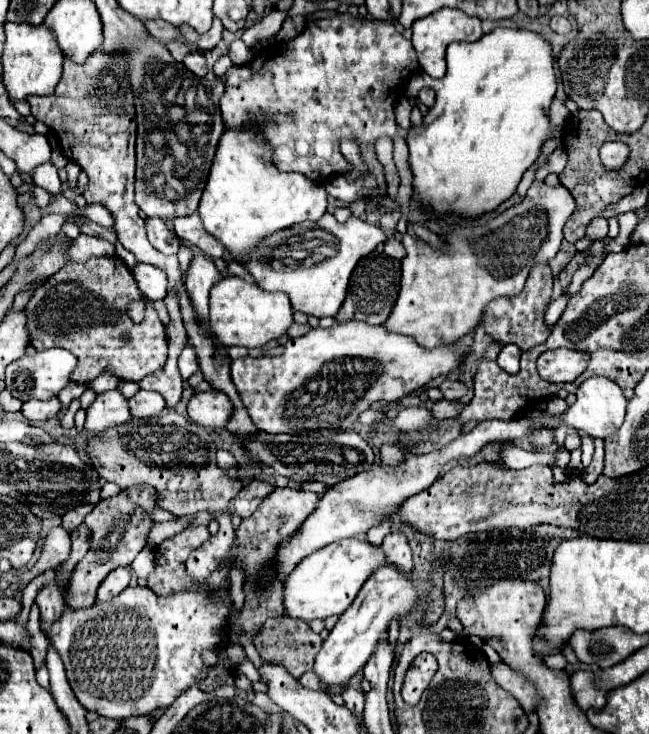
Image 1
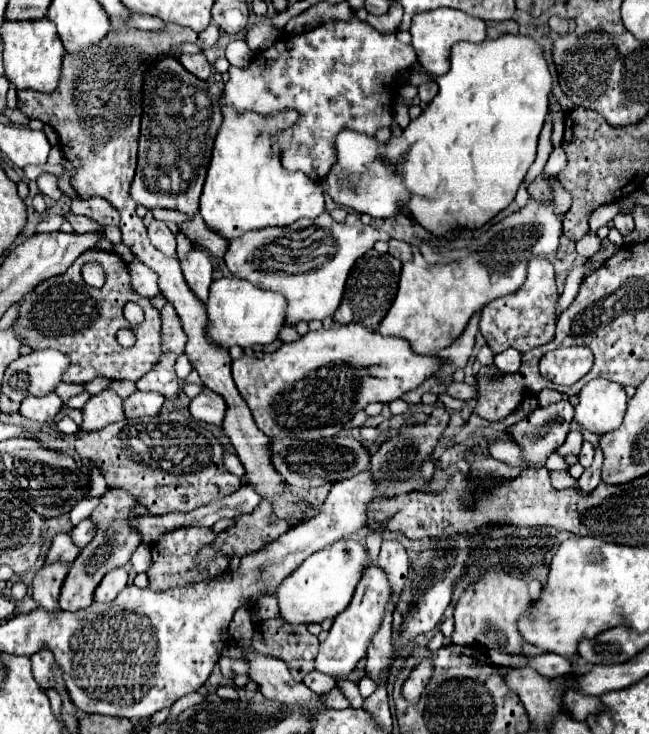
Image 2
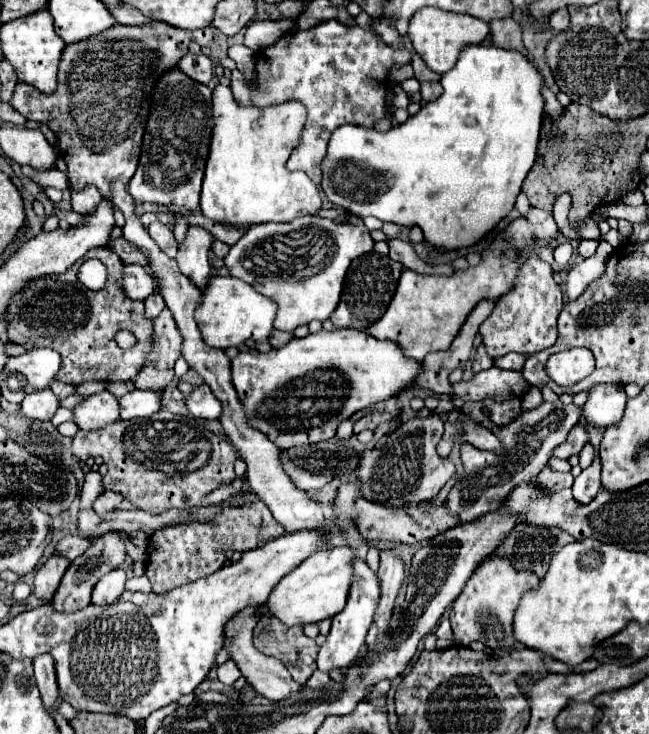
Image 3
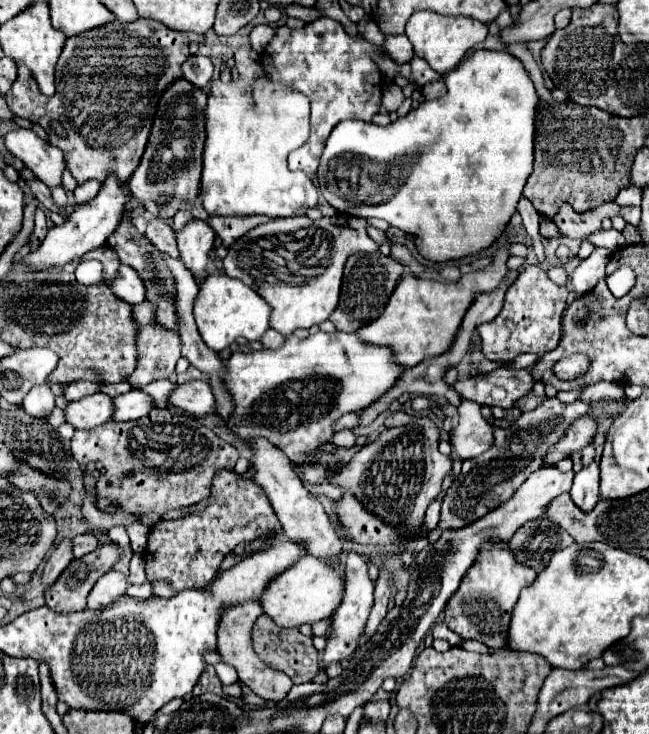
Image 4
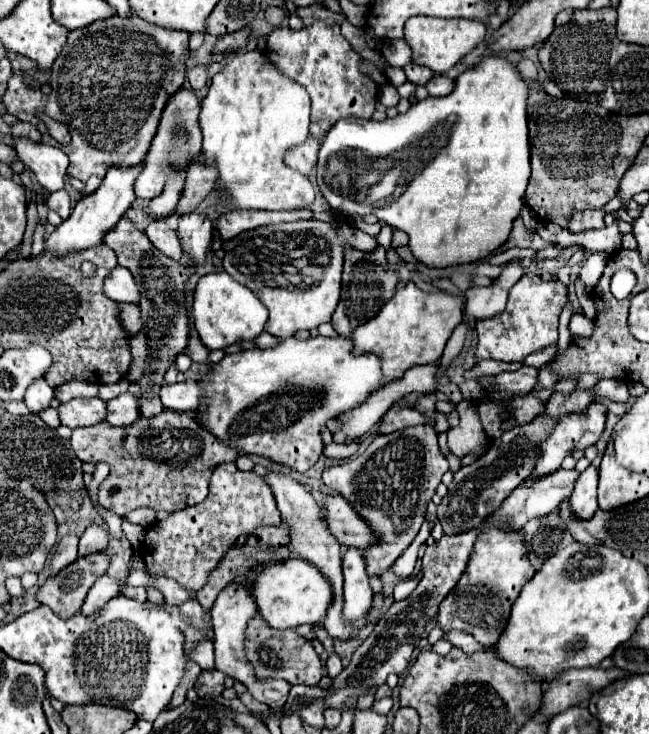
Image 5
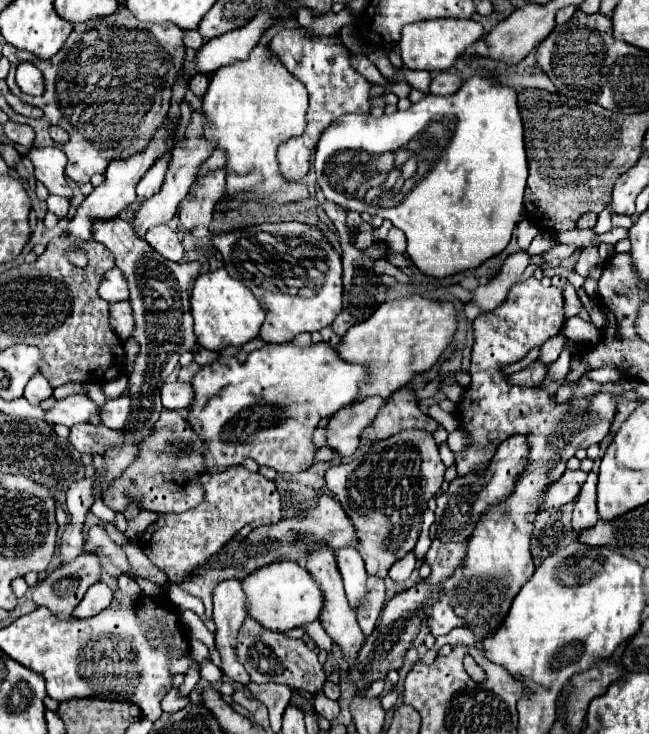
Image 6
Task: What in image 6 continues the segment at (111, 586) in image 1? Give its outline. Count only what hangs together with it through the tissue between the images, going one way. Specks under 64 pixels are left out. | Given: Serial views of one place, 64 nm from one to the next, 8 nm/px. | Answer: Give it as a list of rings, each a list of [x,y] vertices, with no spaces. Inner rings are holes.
[[[96,582],[96,584],[92,584],[92,588],[88,588],[82,602],[74,608],[72,618],[80,618],[80,620],[92,618],[98,612],[102,612],[104,608],[108,608],[110,602],[112,602],[112,588],[104,582]]]

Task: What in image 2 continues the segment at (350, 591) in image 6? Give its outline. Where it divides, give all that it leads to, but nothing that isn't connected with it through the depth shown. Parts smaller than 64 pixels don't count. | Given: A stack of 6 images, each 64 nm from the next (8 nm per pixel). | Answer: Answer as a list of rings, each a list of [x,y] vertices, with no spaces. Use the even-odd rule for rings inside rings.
[[[378,566],[364,568],[364,576],[360,578],[360,586],[356,586],[352,604],[348,604],[348,608],[334,618],[328,638],[320,644],[320,650],[316,656],[316,670],[334,678],[350,674],[356,668],[356,664],[366,656],[366,648],[370,644],[372,634],[380,626],[388,598],[390,598],[390,584],[384,572]]]

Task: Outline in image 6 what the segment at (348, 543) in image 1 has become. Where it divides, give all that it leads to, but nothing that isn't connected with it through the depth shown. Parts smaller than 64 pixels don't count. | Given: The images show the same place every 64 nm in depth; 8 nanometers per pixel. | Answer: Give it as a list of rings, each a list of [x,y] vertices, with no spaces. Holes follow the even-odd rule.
[[[276,562],[252,572],[242,580],[244,594],[248,596],[248,616],[268,630],[286,632],[320,618],[322,592],[310,572],[298,562]]]

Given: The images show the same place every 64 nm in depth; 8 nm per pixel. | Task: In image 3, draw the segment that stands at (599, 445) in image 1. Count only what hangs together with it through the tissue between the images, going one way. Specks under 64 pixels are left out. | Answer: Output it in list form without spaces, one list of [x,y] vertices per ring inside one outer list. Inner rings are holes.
[[[596,456],[592,460],[592,464],[588,468],[584,468],[580,472],[580,476],[574,478],[572,494],[574,494],[576,502],[590,504],[596,498],[596,494],[598,494],[600,488],[602,488],[602,484],[600,484],[600,458]]]

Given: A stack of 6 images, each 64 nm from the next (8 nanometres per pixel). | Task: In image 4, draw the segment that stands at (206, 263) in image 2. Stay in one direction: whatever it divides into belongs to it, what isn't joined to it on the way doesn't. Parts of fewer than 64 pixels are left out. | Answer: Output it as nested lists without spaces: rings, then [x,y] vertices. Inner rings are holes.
[[[194,218],[178,232],[180,260],[198,278],[198,282],[204,280],[204,266],[208,262],[212,246],[214,246],[214,230],[204,220]]]

